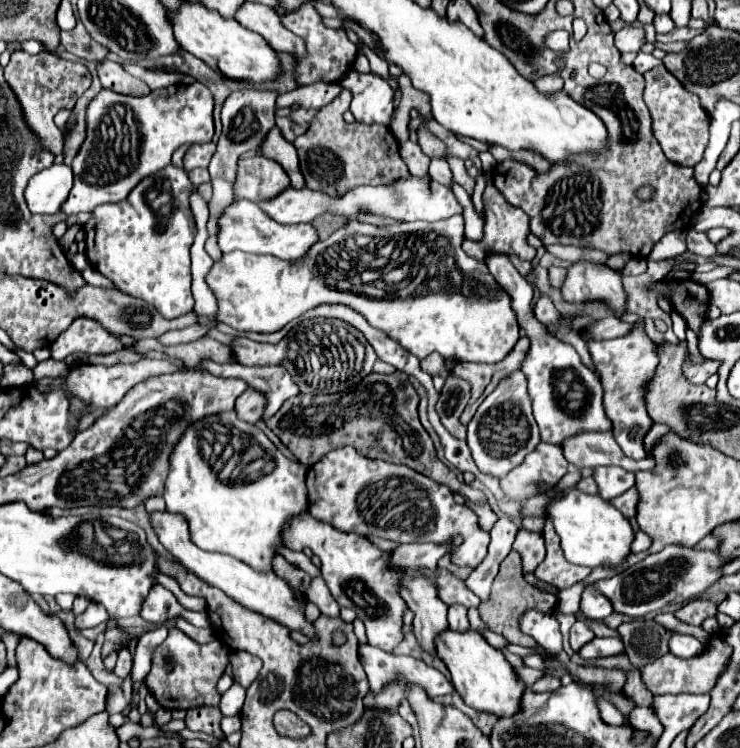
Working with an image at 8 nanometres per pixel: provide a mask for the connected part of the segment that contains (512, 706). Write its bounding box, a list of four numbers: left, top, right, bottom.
[437,630,525,718]

